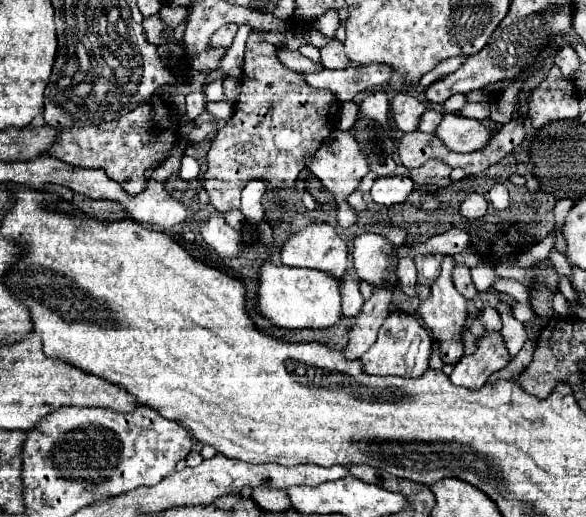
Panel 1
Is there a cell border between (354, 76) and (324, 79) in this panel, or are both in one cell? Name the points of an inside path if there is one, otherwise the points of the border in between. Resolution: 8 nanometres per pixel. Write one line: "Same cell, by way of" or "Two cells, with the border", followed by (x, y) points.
Same cell, by way of (339, 78)

